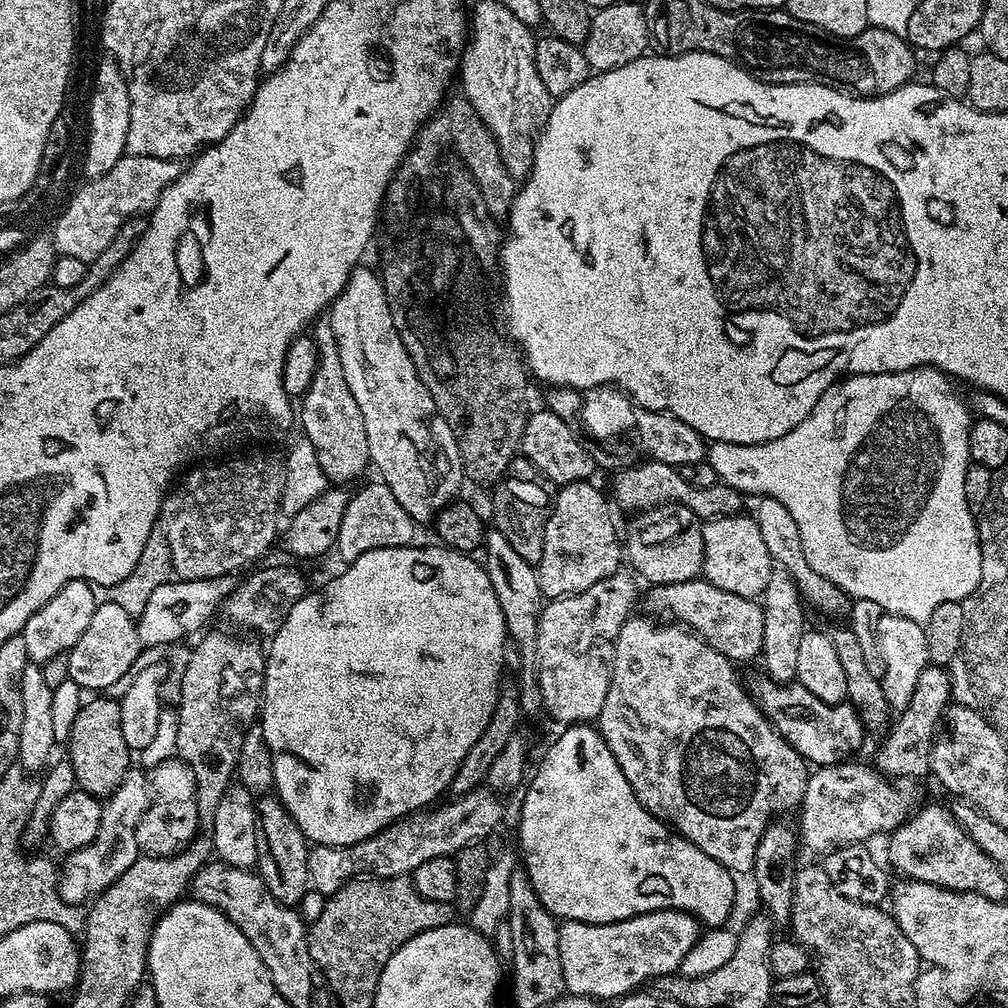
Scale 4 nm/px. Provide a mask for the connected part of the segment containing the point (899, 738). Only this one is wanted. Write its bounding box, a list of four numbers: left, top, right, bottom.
[875,666,952,778]

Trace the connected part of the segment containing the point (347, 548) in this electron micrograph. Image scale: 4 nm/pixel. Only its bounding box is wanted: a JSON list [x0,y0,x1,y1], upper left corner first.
[336,480,416,565]

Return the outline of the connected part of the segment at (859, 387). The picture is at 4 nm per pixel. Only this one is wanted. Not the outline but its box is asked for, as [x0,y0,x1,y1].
[706,366,982,625]

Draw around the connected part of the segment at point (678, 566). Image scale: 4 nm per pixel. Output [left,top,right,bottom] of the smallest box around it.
[626,504,703,586]

